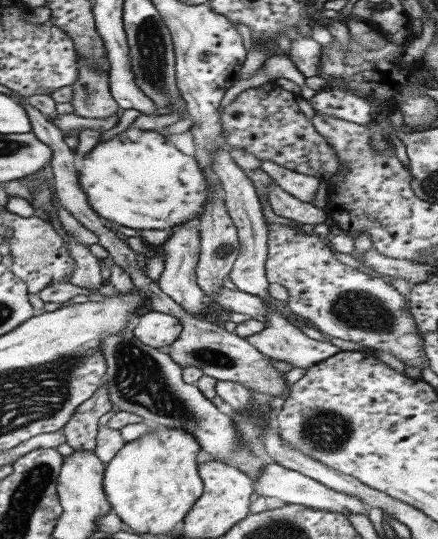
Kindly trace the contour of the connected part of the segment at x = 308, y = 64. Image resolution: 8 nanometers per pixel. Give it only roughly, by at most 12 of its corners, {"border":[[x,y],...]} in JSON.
{"border":[[311,37],[290,40],[288,58],[305,77],[317,72],[320,45]]}

